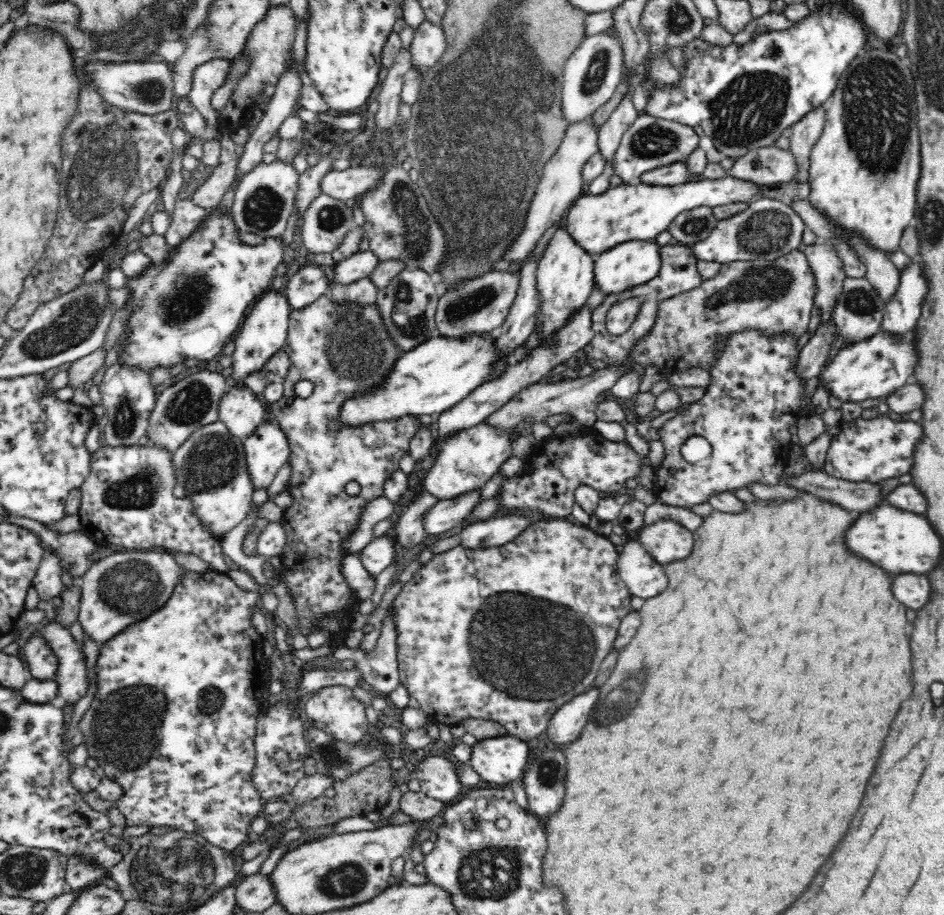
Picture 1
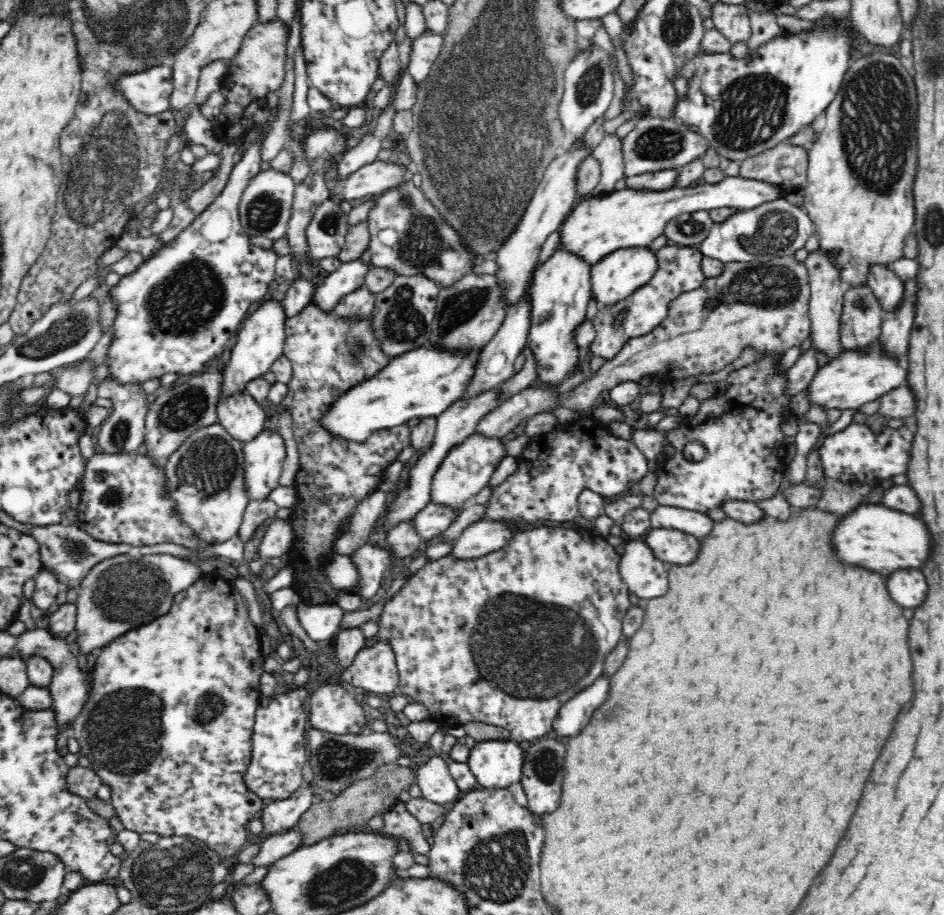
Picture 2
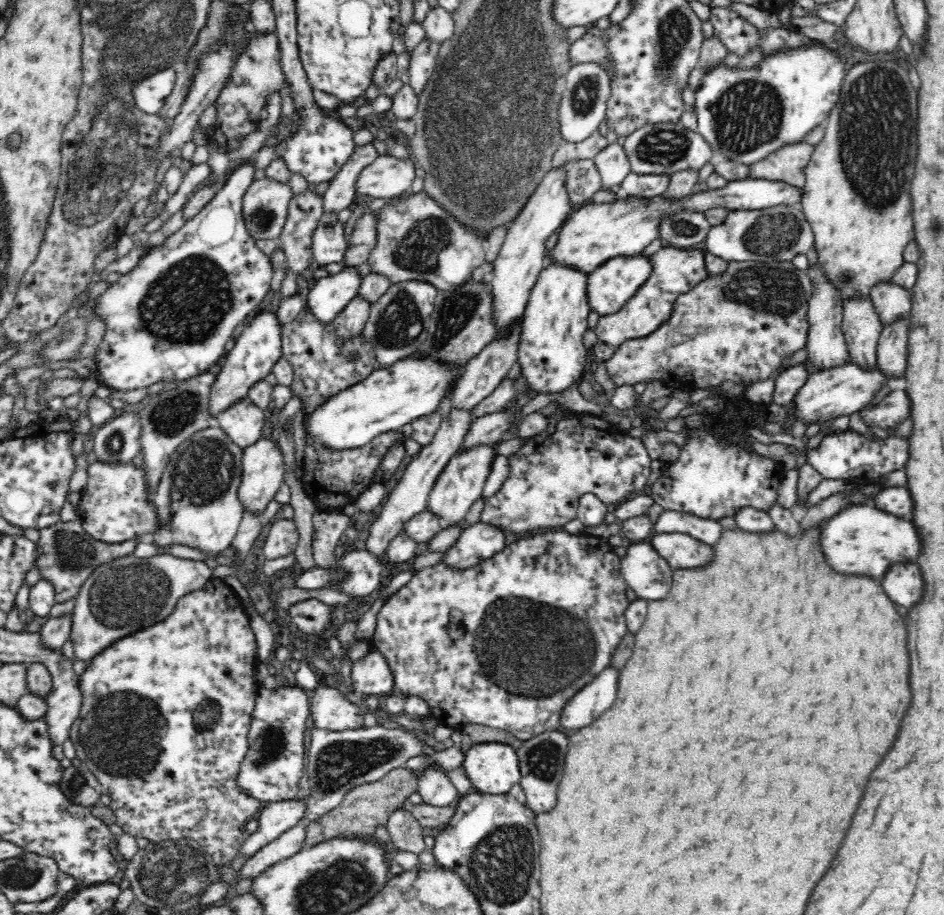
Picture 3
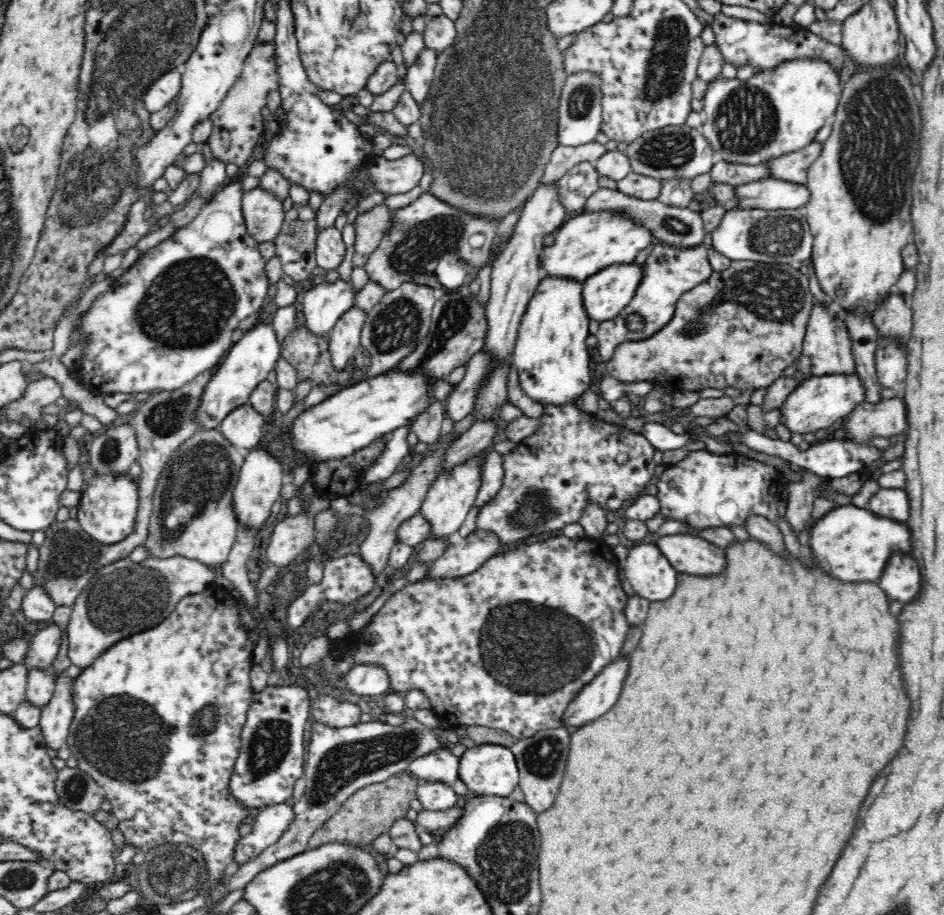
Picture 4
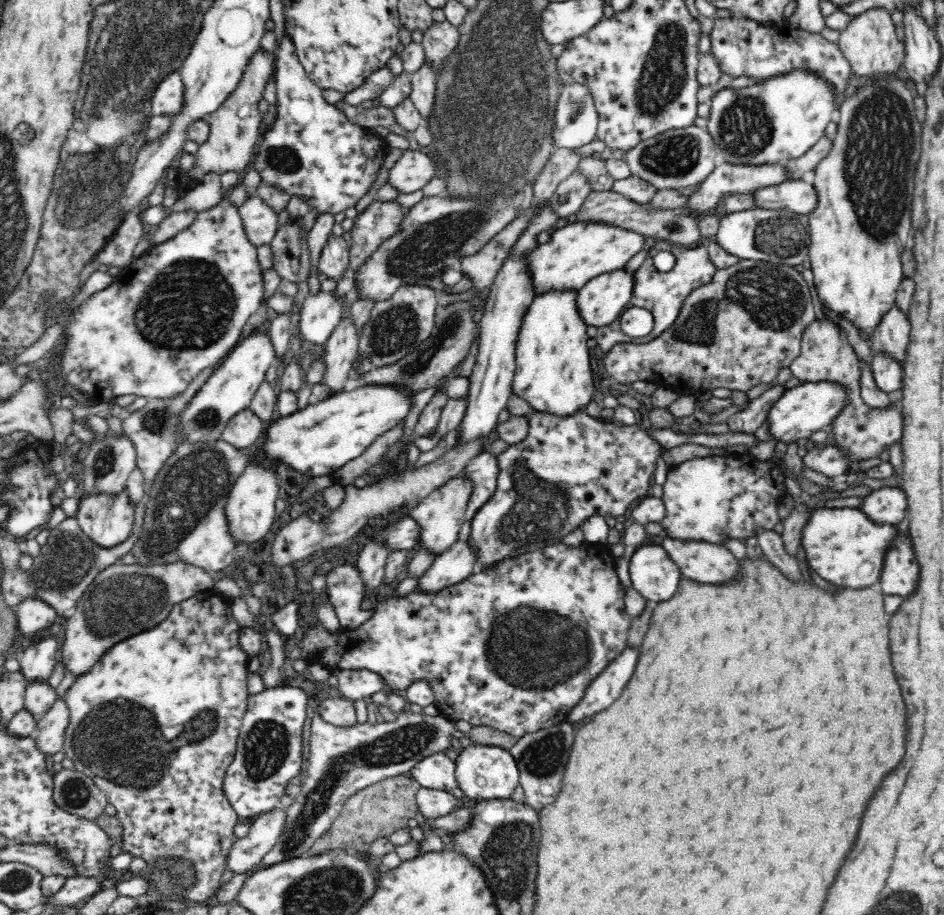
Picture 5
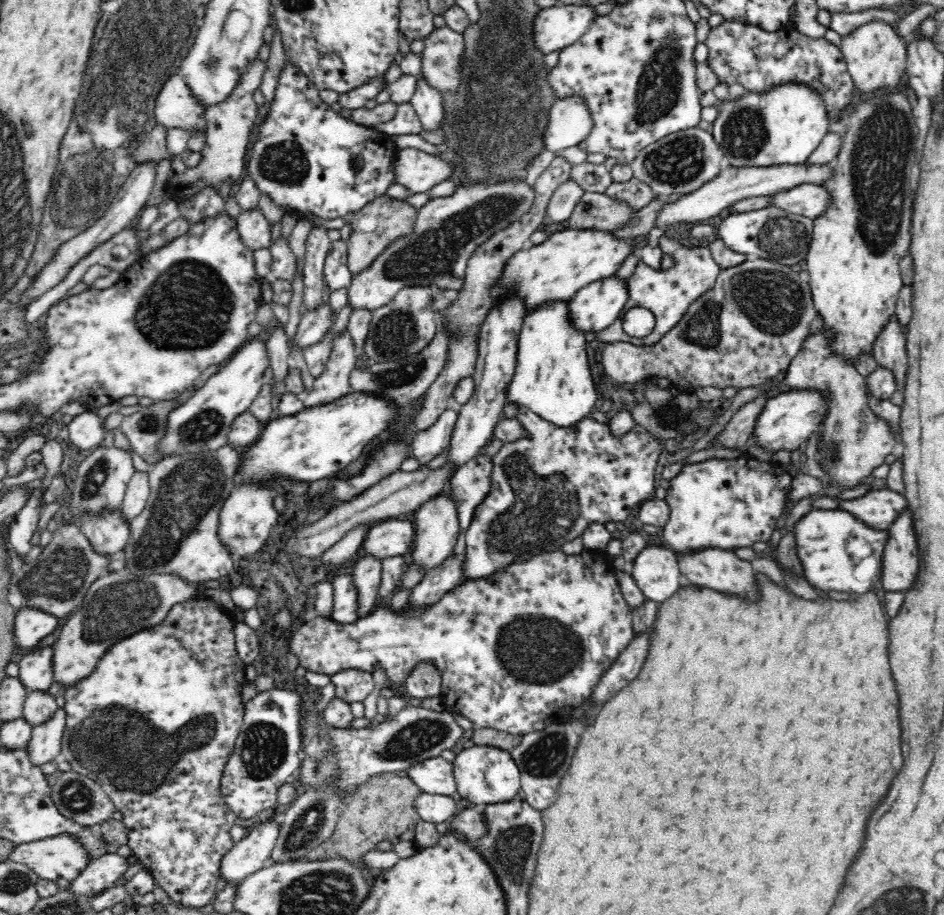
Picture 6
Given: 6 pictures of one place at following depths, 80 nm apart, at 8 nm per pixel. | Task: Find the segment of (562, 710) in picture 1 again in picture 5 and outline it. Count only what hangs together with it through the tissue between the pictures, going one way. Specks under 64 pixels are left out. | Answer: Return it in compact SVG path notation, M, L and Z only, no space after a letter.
M628 645L617 660L589 684L581 701L569 710L566 720L568 723L578 722L586 716L594 716L606 710L620 696L640 660L639 648L640 646Z

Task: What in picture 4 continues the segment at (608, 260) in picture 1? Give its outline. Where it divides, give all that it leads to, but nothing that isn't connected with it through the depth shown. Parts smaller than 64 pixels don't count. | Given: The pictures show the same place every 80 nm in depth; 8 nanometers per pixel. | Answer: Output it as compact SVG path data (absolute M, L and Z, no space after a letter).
M613 264L582 283L582 305L588 320L612 320L632 300L641 282L642 266Z

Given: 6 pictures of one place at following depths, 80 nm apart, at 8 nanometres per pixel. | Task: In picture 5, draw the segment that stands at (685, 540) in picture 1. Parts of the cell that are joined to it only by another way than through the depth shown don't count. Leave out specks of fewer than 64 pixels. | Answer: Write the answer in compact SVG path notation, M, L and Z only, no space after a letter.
M665 538L661 545L684 579L702 584L726 584L741 576L742 565L728 548L718 544L681 542Z

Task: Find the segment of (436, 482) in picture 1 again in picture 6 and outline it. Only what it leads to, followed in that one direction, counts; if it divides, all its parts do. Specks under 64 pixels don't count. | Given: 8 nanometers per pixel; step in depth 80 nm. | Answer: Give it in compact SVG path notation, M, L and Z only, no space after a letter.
M438 495L426 501L415 510L415 538L413 540L412 558L414 565L418 565L427 572L436 570L444 560L453 555L454 546L458 540L460 528L456 503L449 496Z

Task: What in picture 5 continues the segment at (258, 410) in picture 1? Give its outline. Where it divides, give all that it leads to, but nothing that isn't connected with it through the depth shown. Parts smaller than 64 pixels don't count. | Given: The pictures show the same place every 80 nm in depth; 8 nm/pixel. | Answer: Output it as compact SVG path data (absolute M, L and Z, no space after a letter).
M249 408L233 416L221 438L236 448L248 448L258 442L265 432L267 422L258 418Z

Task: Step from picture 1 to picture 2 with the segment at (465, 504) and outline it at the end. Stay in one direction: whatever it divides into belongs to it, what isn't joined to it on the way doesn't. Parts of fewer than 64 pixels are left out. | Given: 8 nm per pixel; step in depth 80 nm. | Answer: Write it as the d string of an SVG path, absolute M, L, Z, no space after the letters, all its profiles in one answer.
M430 502L414 516L410 523L422 540L430 541L444 532L454 522L456 516L458 511Z

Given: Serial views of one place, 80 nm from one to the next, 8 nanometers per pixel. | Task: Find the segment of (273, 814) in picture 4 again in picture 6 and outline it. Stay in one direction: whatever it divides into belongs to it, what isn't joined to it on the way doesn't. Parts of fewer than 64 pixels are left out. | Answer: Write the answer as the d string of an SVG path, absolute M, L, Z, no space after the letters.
M265 815L258 826L251 827L247 834L222 857L220 862L220 878L224 878L226 884L238 884L247 876L254 874L257 870L264 868L270 862L272 851L274 850L279 832L280 821L272 815Z

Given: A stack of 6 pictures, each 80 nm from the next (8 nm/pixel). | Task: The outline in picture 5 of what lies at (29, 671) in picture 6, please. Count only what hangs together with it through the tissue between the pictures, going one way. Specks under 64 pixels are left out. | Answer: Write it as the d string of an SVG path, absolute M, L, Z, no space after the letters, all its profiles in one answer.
M48 636L33 646L29 646L20 654L20 672L27 684L32 684L32 682L48 684L58 663L56 654L59 648L57 637Z

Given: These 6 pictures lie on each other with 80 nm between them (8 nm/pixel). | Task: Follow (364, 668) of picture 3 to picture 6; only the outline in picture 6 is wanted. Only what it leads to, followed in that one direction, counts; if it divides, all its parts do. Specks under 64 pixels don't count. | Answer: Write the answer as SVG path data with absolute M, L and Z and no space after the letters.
M345 669L331 677L335 698L348 704L362 702L374 690L373 674L359 669Z

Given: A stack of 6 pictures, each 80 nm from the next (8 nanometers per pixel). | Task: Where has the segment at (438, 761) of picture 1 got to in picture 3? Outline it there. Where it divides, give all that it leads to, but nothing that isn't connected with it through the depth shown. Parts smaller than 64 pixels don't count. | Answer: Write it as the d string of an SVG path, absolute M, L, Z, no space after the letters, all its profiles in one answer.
M428 769L418 776L417 792L424 803L437 807L456 804L461 796L442 769Z

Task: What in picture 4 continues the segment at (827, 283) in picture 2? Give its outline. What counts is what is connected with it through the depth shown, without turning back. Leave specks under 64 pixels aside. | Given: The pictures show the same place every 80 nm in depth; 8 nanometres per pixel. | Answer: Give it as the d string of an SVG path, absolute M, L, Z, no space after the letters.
M828 300L826 306L831 307L824 307L819 302L812 307L802 352L795 366L797 374L803 379L828 375L851 375L857 372L855 358L852 354L853 341L849 330L842 320L834 317L830 309L836 308L830 303Z

